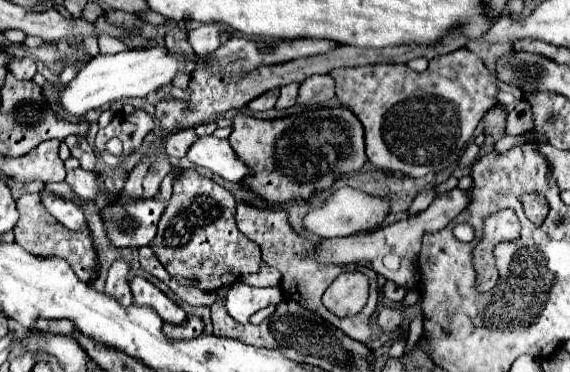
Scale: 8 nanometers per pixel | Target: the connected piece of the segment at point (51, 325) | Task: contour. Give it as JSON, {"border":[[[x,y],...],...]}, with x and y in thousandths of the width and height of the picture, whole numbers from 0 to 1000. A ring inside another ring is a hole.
{"border":[[[79,858],[61,874],[75,895],[104,895],[104,901],[125,901],[132,884],[132,868],[125,858]]]}

